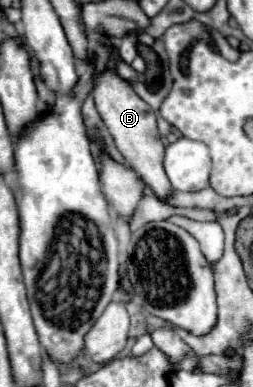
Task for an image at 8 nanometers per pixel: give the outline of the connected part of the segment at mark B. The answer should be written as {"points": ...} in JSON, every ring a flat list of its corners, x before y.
{"points":[[105,68,103,72,99,72,95,76,91,96,95,98,97,112,103,120,103,124,107,126,109,134,113,136,115,146,123,154,123,158,137,170,137,174,141,174,141,178,145,178,145,184,149,188,153,188,153,192,157,196,167,196,171,192,171,184,169,184,165,170,163,170,163,150,165,150,165,146,161,144,161,136,157,132,157,122,155,122,155,112,151,110,151,106,145,104,135,94,131,84,127,80,123,80,111,68]]}

